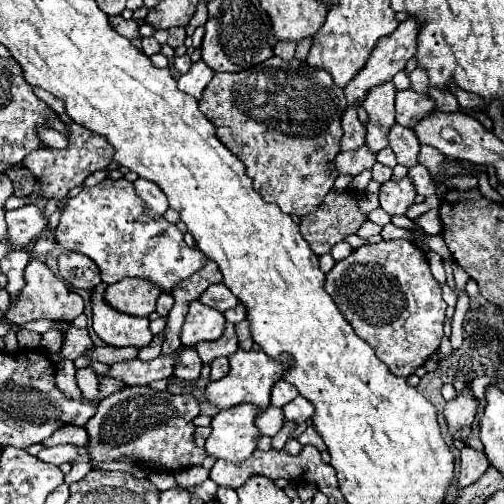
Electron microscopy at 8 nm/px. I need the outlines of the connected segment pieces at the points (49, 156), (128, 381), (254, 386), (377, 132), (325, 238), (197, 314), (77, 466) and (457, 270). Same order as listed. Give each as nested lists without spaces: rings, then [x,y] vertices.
[[[68,123],[68,147],[66,149],[52,149],[52,147],[40,147],[38,151],[28,153],[28,157],[24,157],[24,167],[30,169],[30,173],[34,175],[36,183],[40,185],[38,195],[44,199],[56,199],[62,201],[68,191],[80,183],[84,183],[84,179],[98,171],[104,169],[110,159],[112,159],[112,147],[108,147],[106,139],[100,139],[100,135],[92,135],[90,131],[86,131],[84,127],[76,125],[76,123]]]
[[[160,355],[150,361],[130,359],[122,363],[110,365],[106,375],[98,375],[98,379],[116,379],[122,381],[126,387],[134,385],[148,385],[158,379],[166,379],[174,373],[174,355]]]
[[[238,349],[236,353],[232,353],[228,357],[228,361],[230,361],[228,375],[218,379],[218,381],[208,383],[208,387],[204,391],[206,401],[212,407],[216,407],[218,411],[226,411],[226,409],[236,407],[240,403],[252,403],[258,409],[266,409],[270,405],[270,389],[272,389],[272,385],[282,379],[282,371],[290,363],[288,355],[284,355],[284,365],[282,365],[278,359],[266,355],[260,349],[252,349],[252,351],[240,351]]]
[[[384,83],[380,87],[374,87],[368,93],[368,99],[364,101],[364,109],[368,113],[366,123],[366,147],[372,153],[378,153],[380,149],[388,147],[388,131],[394,125],[394,87],[392,83]]]
[[[334,191],[334,203],[322,203],[314,213],[300,217],[300,233],[316,255],[324,255],[346,235],[356,233],[364,221],[366,217],[356,207],[356,195]]]
[[[192,301],[180,331],[180,341],[182,345],[196,345],[198,341],[214,341],[222,335],[222,331],[224,331],[224,315],[216,313],[210,307],[204,307],[200,301]]]
[[[75,462],[72,464],[71,471],[65,475],[64,481],[68,485],[83,479],[92,470],[90,462]]]
[[[457,263],[452,264],[452,273],[459,294],[465,291],[465,286],[470,279],[469,275]]]

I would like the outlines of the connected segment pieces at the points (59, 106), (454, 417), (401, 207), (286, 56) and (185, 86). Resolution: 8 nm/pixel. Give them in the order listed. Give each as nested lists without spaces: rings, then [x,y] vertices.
[[[34,87],[34,93],[36,93],[40,99],[44,99],[44,103],[46,103],[52,111],[56,111],[58,115],[64,113],[64,103],[62,103],[58,97],[54,97],[52,93],[48,93],[48,91],[40,89],[40,87]]]
[[[466,387],[462,393],[458,393],[454,399],[450,399],[446,403],[444,417],[448,421],[448,429],[454,439],[456,439],[456,427],[470,427],[472,425],[474,415],[476,415],[476,407],[478,407],[478,403],[476,403],[470,387]]]
[[[406,175],[400,181],[390,179],[386,183],[382,183],[380,187],[380,205],[388,215],[404,215],[406,209],[414,203],[416,197],[416,189],[412,179]]]
[[[276,43],[276,47],[274,47],[274,55],[278,55],[280,59],[284,59],[284,61],[292,61],[292,57],[294,57],[294,43]]]
[[[200,59],[196,61],[188,73],[184,73],[180,79],[178,79],[178,85],[180,85],[180,91],[188,93],[188,95],[194,95],[196,99],[200,99],[204,87],[212,81],[214,77],[214,71]]]

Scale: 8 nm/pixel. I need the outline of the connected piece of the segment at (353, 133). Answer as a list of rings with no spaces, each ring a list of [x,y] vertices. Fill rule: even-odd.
[[[356,107],[348,109],[342,117],[342,141],[340,141],[340,151],[354,151],[364,145],[364,125],[358,119]]]

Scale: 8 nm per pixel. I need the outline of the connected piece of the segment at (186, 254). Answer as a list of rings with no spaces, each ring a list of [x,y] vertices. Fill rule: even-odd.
[[[106,177],[98,185],[84,187],[76,197],[70,197],[66,205],[60,209],[60,223],[56,227],[56,239],[60,247],[88,255],[98,265],[102,273],[102,283],[106,285],[112,285],[126,277],[138,277],[160,287],[162,293],[170,293],[180,281],[200,271],[200,267],[204,267],[204,263],[208,261],[208,257],[200,249],[188,247],[184,243],[182,233],[178,231],[176,225],[168,223],[166,219],[148,219],[146,215],[142,215],[142,201],[134,193],[134,185],[126,181],[124,177],[118,181],[112,181]]]

